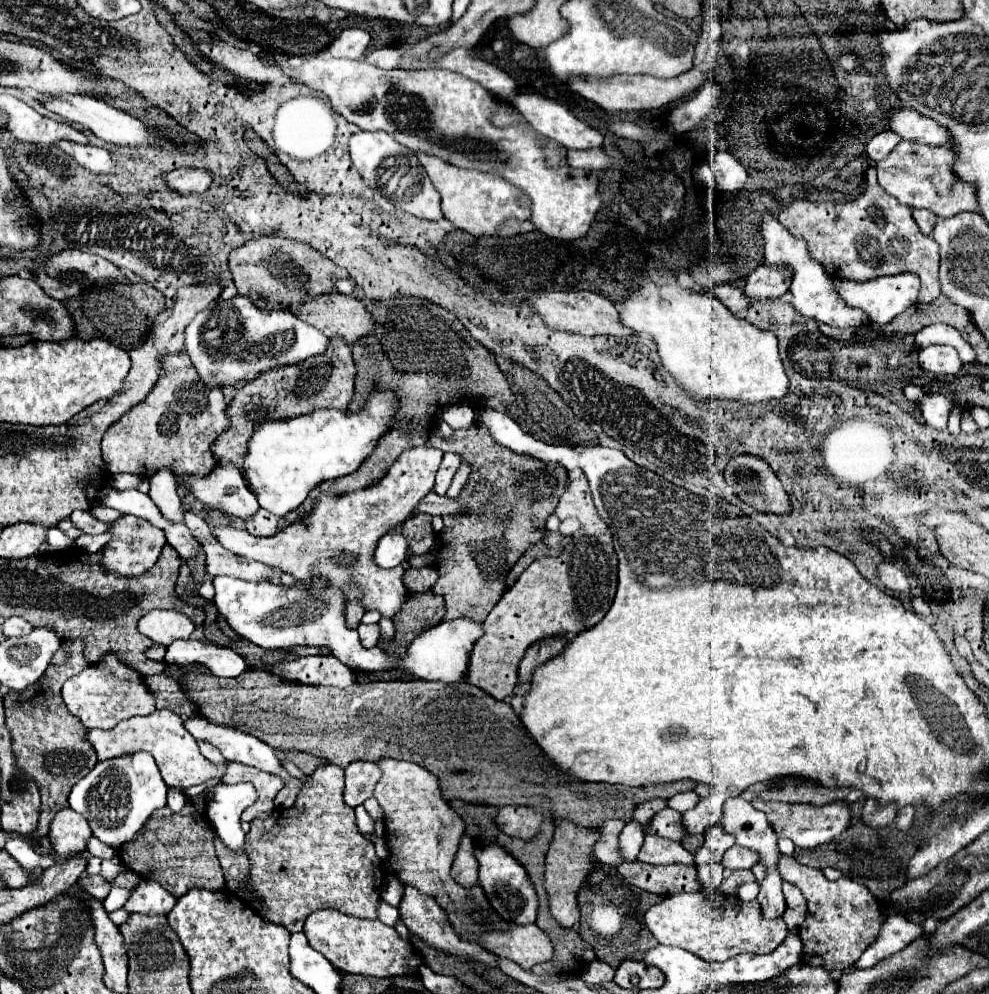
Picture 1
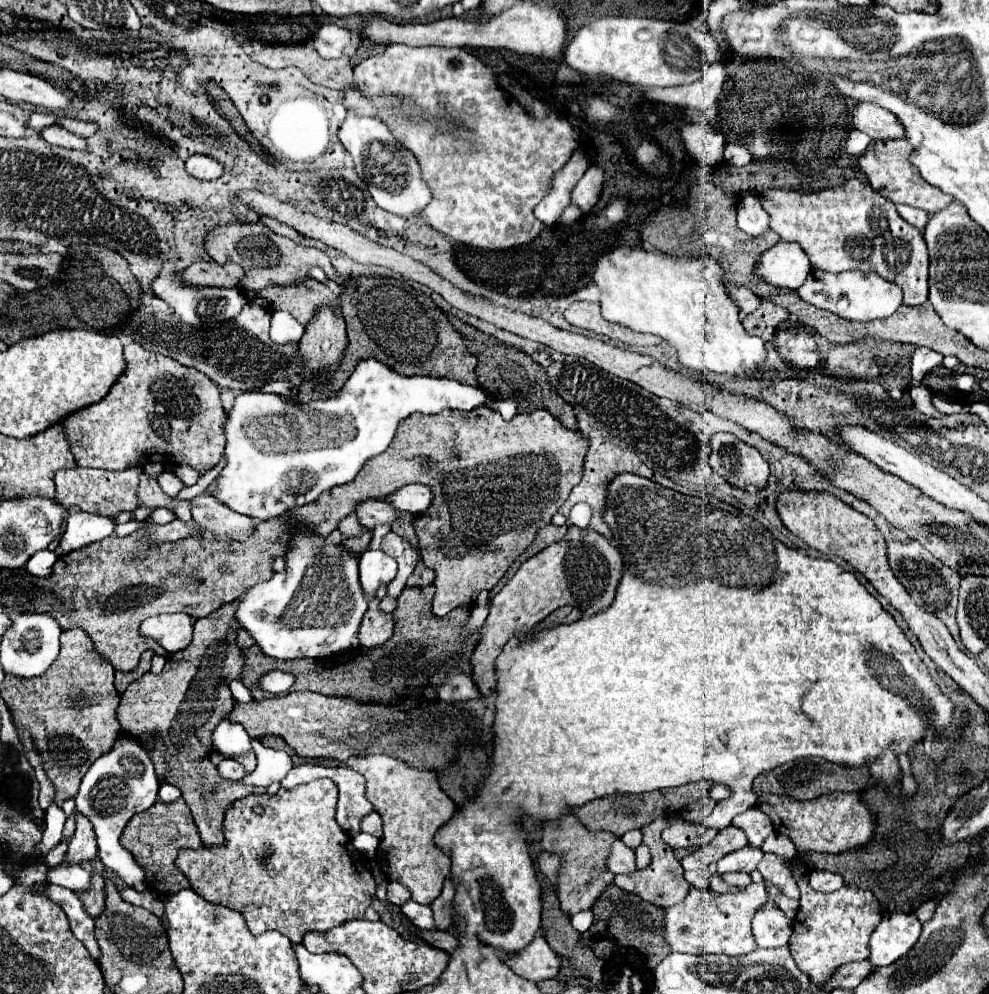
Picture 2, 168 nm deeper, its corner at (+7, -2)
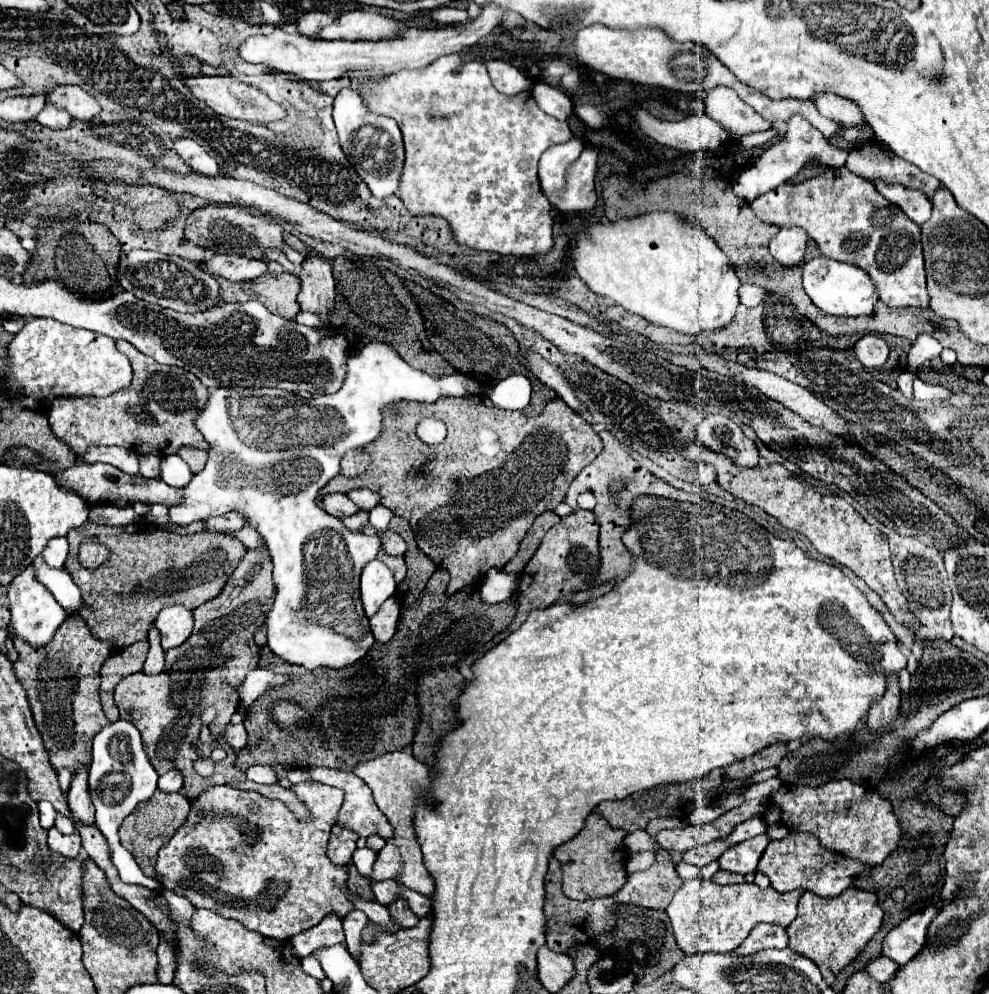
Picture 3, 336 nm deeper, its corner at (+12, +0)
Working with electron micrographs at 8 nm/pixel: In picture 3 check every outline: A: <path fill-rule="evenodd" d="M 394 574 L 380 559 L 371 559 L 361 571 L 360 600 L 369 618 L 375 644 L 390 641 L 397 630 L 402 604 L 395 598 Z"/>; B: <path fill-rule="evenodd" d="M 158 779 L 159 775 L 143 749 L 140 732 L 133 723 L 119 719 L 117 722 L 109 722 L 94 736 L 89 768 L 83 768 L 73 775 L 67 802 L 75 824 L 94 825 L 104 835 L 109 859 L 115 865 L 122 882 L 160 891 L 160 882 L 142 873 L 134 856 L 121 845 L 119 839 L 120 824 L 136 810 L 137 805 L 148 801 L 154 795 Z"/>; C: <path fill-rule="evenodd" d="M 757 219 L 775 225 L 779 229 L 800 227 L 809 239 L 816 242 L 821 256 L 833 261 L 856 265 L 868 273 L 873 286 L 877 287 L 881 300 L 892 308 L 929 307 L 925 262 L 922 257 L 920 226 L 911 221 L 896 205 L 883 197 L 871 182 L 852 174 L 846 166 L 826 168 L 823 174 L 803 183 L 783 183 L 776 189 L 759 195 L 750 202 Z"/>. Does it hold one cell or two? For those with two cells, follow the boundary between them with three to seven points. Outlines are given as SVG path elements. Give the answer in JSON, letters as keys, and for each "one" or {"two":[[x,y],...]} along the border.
{"A":{"two":[[394,596],[390,596],[369,618]]},"B":{"two":[[87,768],[88,796],[94,808],[94,824]]},"C":"one"}

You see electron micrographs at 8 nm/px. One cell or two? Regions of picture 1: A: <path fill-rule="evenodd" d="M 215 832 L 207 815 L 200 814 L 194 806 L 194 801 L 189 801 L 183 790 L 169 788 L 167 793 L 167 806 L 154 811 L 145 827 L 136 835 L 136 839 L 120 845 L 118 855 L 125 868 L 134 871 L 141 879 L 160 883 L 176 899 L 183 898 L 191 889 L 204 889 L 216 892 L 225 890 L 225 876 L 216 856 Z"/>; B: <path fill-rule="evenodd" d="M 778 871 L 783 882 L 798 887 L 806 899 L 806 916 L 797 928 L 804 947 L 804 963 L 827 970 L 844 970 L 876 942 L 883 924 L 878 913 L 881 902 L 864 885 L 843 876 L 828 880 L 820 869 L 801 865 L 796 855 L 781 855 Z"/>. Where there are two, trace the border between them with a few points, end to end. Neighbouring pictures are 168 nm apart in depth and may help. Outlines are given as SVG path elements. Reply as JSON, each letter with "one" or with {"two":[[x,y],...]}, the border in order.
{"A":{"two":[[189,801],[176,811],[166,806]]},"B":"one"}

